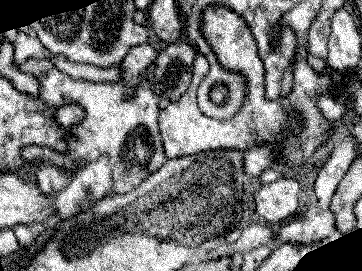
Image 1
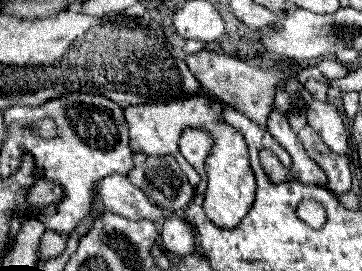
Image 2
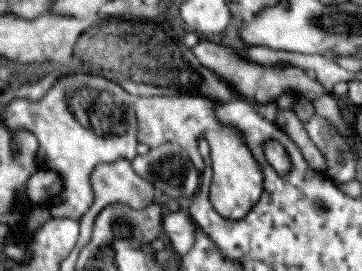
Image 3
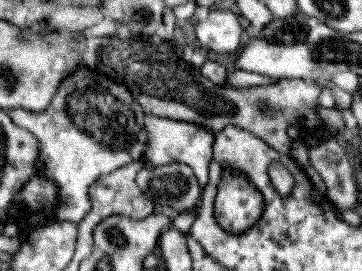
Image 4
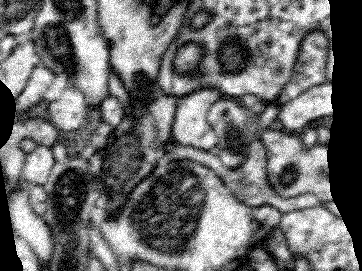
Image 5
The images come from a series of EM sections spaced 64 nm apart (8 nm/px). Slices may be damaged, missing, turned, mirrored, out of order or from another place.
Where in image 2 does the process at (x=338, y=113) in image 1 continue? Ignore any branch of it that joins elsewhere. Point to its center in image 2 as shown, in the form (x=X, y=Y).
(x=282, y=101)

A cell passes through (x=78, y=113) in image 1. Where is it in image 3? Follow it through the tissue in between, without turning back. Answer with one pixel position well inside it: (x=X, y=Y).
(x=46, y=185)

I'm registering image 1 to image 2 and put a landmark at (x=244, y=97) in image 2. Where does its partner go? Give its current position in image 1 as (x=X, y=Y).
(x=282, y=112)

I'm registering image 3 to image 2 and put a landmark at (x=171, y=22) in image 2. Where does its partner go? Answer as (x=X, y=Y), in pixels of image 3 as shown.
(x=179, y=14)

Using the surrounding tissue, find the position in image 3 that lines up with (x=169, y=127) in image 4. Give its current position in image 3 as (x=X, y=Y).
(x=161, y=110)

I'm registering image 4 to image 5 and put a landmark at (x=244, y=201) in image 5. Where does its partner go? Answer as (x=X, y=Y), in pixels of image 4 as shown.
(x=94, y=184)

